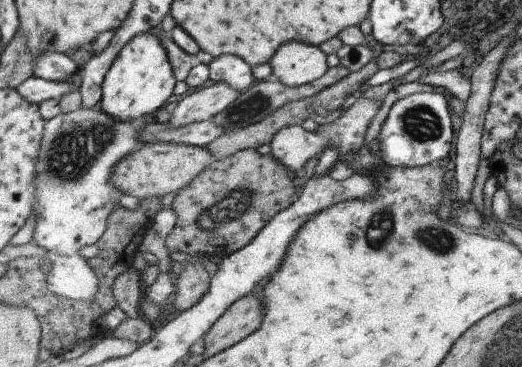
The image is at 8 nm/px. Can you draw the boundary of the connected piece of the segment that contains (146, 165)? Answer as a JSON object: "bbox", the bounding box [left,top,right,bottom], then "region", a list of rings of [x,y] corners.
{"bbox":[112,143,214,201],"region":[[[177,143],[145,144],[140,150],[134,151],[118,163],[112,180],[126,195],[149,201],[153,198],[166,197],[170,193],[178,194],[184,187],[193,183],[198,175],[202,175],[214,160],[212,151],[208,151],[205,147],[190,147]]]}

